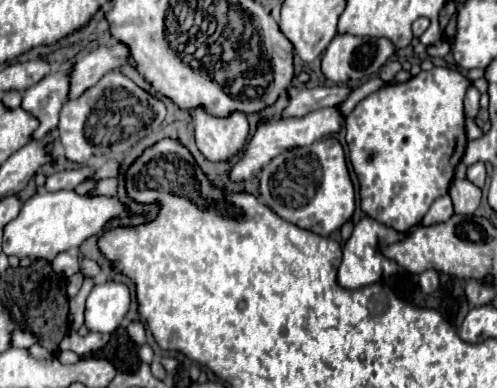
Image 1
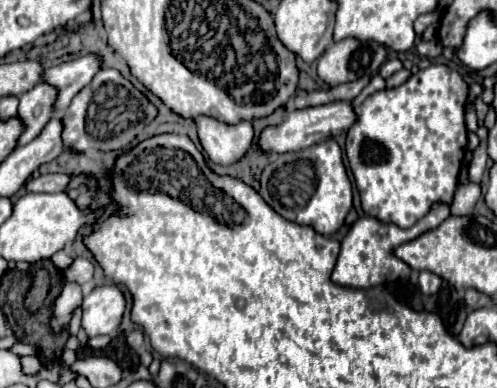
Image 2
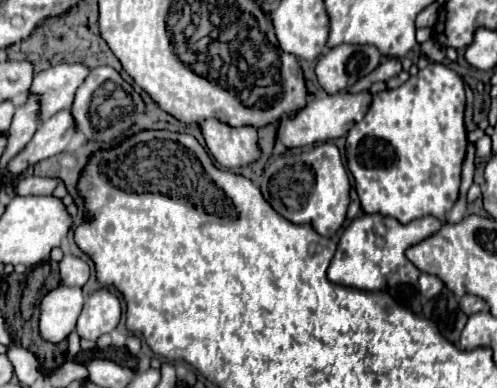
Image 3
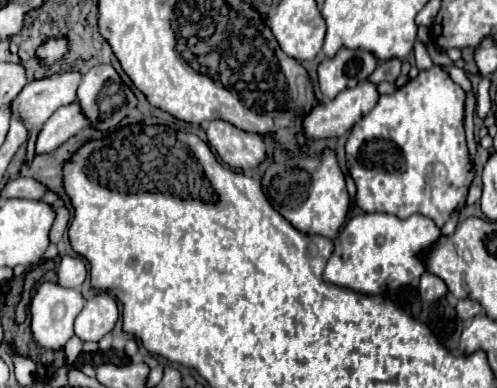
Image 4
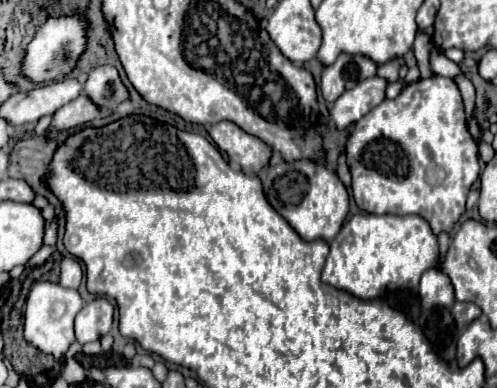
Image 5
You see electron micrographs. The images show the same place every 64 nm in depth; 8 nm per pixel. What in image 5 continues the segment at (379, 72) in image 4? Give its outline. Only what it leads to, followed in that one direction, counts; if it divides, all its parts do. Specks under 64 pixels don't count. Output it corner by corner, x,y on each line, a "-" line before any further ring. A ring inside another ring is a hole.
394,58
394,60
386,62
386,64
380,64
376,76
384,78
384,80
388,80
388,82
396,82
396,80
398,80
398,70
400,70
402,64
404,64
402,58

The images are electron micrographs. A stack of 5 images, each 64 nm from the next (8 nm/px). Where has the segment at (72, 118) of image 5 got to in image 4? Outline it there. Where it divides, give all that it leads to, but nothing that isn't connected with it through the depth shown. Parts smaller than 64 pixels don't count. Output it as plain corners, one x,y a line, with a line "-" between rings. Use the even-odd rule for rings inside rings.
76,102
68,104
64,108
58,108
48,118
48,122
42,126
42,130
36,138
36,154
54,152
84,126
86,126
86,118

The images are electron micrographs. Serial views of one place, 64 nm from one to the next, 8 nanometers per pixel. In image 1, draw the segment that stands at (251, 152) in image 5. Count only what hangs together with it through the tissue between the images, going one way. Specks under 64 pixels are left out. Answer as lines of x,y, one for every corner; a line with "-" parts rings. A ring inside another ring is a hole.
192,108
190,114
196,132
196,144
208,160
226,160
246,144
248,120
244,112
232,112
220,118
204,112
204,108

